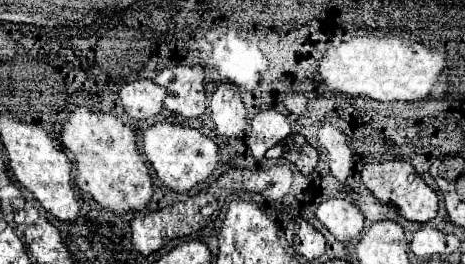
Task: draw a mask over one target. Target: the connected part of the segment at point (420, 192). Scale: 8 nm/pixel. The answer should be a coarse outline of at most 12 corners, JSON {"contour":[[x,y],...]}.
{"contour":[[406,161],[364,165],[364,185],[408,221],[436,217],[438,195]]}

